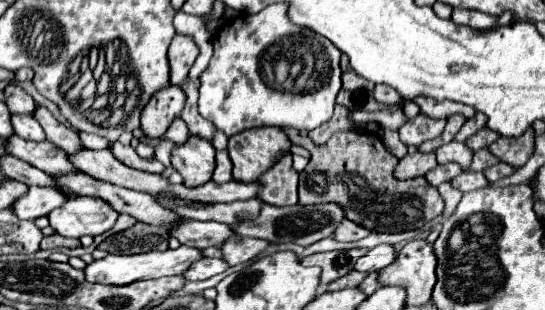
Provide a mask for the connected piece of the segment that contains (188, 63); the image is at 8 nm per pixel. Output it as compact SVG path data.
M176 34L170 48L168 48L168 62L170 62L170 84L178 86L186 80L188 70L192 68L198 56L198 46L190 36Z

